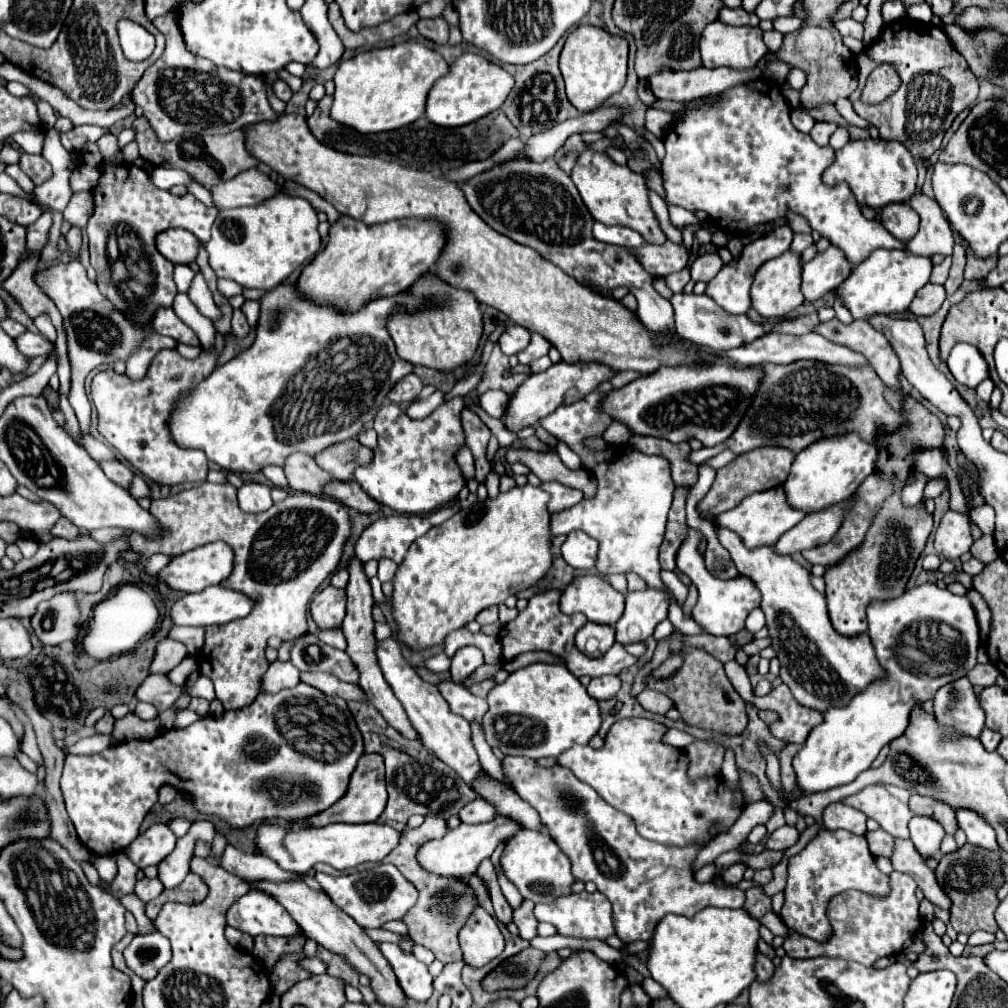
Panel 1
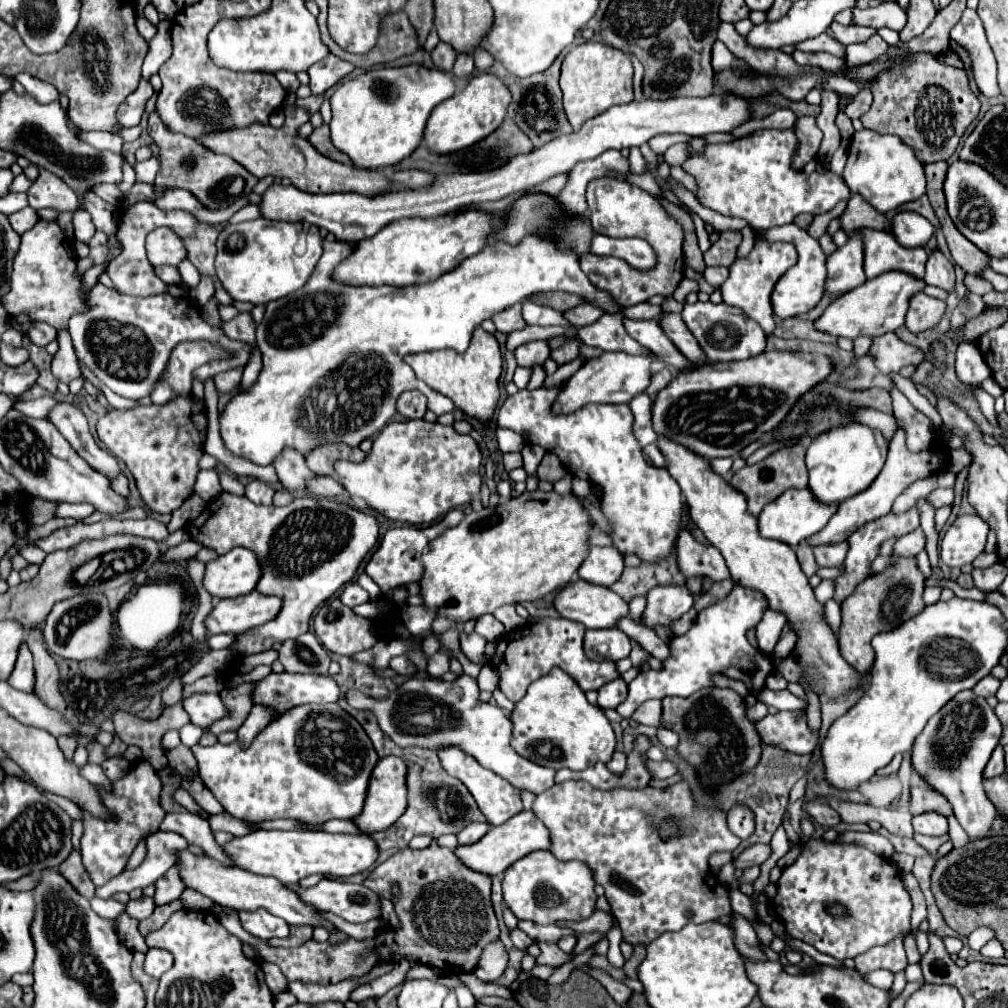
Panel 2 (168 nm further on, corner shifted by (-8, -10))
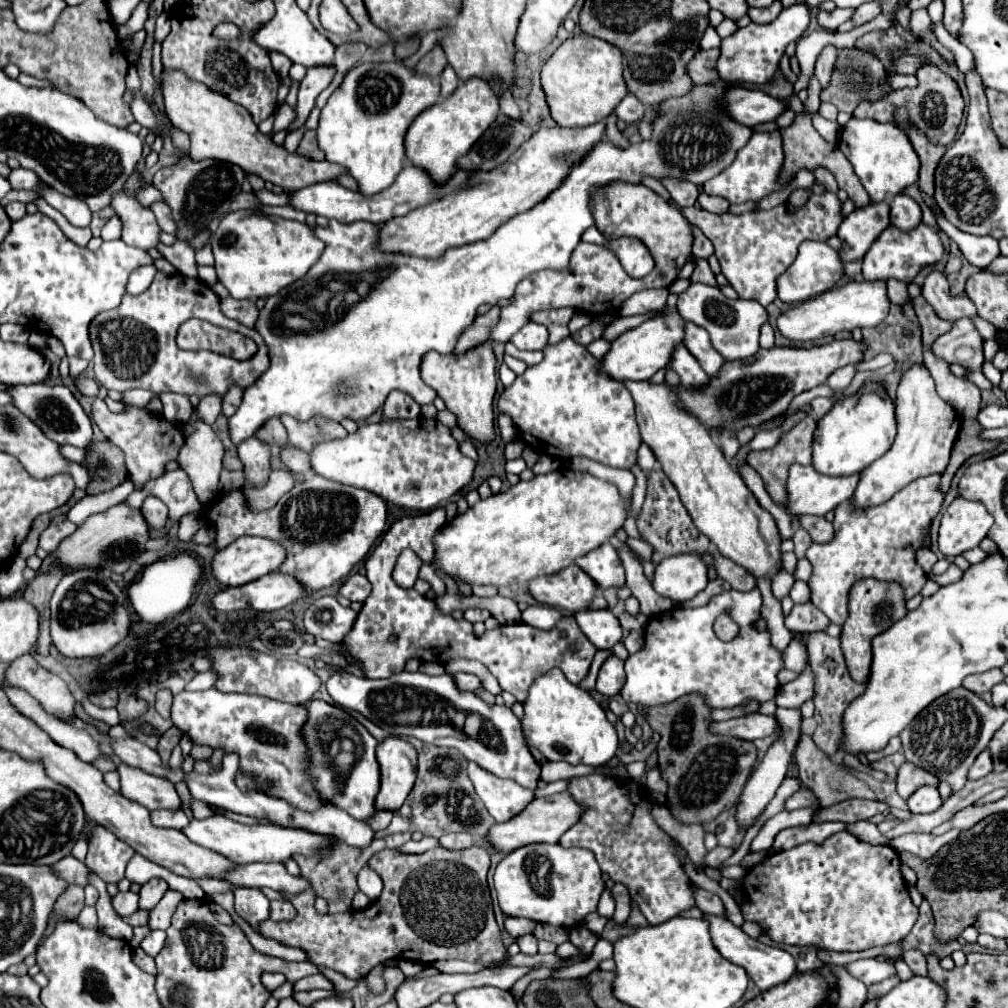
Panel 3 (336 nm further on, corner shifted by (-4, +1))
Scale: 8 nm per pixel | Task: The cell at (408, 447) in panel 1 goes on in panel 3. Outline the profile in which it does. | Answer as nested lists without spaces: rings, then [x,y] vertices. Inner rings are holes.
[[[425,417],[407,419],[407,421],[387,419],[379,423],[361,425],[357,433],[349,433],[345,439],[315,445],[315,449],[311,451],[311,465],[315,473],[325,479],[377,493],[387,503],[415,511],[431,511],[439,507],[451,495],[459,493],[465,485],[469,485],[475,471],[475,461],[459,451],[459,443],[451,435],[451,429],[437,419],[425,419]]]

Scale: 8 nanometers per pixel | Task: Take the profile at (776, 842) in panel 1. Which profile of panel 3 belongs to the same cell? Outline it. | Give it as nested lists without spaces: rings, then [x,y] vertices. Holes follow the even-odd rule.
[[[715,847],[713,851],[707,853],[705,861],[707,861],[707,867],[719,867],[723,861],[727,861],[731,855],[735,853],[735,849],[729,849],[729,847]]]

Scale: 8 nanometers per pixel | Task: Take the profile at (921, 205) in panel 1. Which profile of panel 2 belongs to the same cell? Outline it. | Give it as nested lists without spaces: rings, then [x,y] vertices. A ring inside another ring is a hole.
[[[935,250],[927,260],[925,284],[943,288],[949,294],[955,290],[955,268],[939,250]]]

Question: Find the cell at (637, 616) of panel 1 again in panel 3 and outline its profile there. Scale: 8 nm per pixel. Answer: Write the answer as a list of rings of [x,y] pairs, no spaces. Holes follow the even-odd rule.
[[[699,555],[667,557],[655,567],[653,589],[671,601],[693,599],[707,585],[707,565]]]

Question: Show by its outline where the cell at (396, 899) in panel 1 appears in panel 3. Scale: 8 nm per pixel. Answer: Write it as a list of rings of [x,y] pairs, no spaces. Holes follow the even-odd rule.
[[[253,863],[239,865],[235,871],[225,875],[225,881],[241,887],[271,887],[277,891],[287,891],[291,895],[303,893],[305,889],[313,889],[313,883],[301,875],[287,873],[281,863]]]

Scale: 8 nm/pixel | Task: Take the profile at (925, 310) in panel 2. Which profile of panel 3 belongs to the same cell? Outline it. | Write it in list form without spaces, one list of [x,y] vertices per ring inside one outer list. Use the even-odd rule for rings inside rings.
[[[889,279],[889,281],[887,281],[887,295],[889,295],[889,301],[891,301],[893,305],[905,305],[905,303],[909,303],[907,283],[903,283],[903,281]]]

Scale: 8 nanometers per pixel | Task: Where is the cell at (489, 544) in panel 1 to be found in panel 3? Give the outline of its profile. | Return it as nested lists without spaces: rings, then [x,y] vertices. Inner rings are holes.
[[[553,471],[547,475],[535,475],[531,481],[519,481],[517,485],[477,501],[465,513],[457,513],[453,521],[439,529],[433,539],[435,559],[433,563],[455,583],[467,585],[525,585],[535,577],[553,575],[569,567],[577,557],[593,551],[605,543],[619,527],[623,527],[627,509],[617,489],[611,483],[599,481],[589,473],[579,471]]]

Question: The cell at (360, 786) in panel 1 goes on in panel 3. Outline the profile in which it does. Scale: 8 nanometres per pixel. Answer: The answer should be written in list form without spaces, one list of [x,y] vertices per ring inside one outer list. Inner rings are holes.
[[[389,737],[377,745],[377,761],[381,767],[381,789],[375,797],[377,809],[397,811],[415,783],[417,751],[407,741]]]

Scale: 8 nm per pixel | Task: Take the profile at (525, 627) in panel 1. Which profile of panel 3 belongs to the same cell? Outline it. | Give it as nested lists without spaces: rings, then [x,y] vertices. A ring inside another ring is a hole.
[[[445,507],[433,509],[429,513],[419,513],[413,517],[403,517],[385,531],[375,551],[365,559],[367,579],[371,581],[373,591],[363,603],[363,609],[359,611],[359,617],[351,633],[345,637],[351,655],[361,661],[365,675],[369,679],[391,677],[393,673],[403,671],[405,661],[411,657],[419,661],[437,661],[437,663],[445,663],[455,657],[465,657],[481,661],[497,677],[501,689],[509,691],[519,703],[525,701],[529,685],[539,675],[543,675],[553,667],[559,667],[571,683],[579,685],[587,677],[597,649],[583,635],[575,617],[563,617],[549,631],[535,629],[527,623],[513,623],[513,625],[499,625],[497,629],[485,631],[481,637],[475,637],[471,623],[467,623],[465,619],[455,621],[451,615],[441,615],[433,601],[425,599],[423,595],[417,595],[417,591],[413,589],[399,589],[395,585],[391,573],[401,551],[411,549],[424,563],[431,563],[433,537],[445,525],[445,521],[447,521]],[[393,633],[397,635],[397,639],[389,641],[389,635]]]

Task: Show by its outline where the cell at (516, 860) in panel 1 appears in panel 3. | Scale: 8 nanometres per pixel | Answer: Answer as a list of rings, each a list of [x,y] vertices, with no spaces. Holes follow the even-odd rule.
[[[525,845],[509,853],[495,869],[495,891],[499,899],[499,907],[505,915],[513,917],[525,917],[537,923],[551,923],[565,929],[577,927],[585,915],[593,913],[597,909],[599,897],[603,893],[605,885],[601,879],[601,869],[595,861],[595,855],[589,849],[561,849],[561,845]]]

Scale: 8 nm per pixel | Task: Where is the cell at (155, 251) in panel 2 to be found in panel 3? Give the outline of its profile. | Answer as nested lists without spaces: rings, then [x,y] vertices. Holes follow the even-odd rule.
[[[113,193],[111,207],[123,221],[123,241],[127,245],[139,249],[153,249],[159,243],[161,229],[151,209],[143,209],[133,197],[121,193]]]

